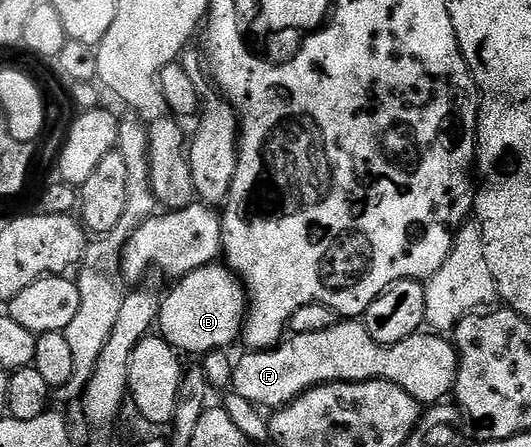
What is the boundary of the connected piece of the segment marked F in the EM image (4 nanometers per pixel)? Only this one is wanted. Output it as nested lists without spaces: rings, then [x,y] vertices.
[[[353,318],[334,322],[327,330],[290,335],[275,348],[249,350],[236,357],[232,391],[261,410],[276,410],[318,384],[342,380],[386,380],[411,394],[422,406],[444,401],[457,381],[457,350],[444,335],[418,334],[398,344],[376,344],[364,323]]]

